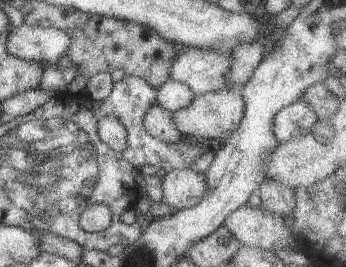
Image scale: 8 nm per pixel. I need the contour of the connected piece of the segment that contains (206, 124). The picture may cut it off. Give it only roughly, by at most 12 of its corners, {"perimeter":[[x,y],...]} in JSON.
{"perimeter":[[239,90],[195,95],[172,114],[181,135],[226,142],[246,105]]}

